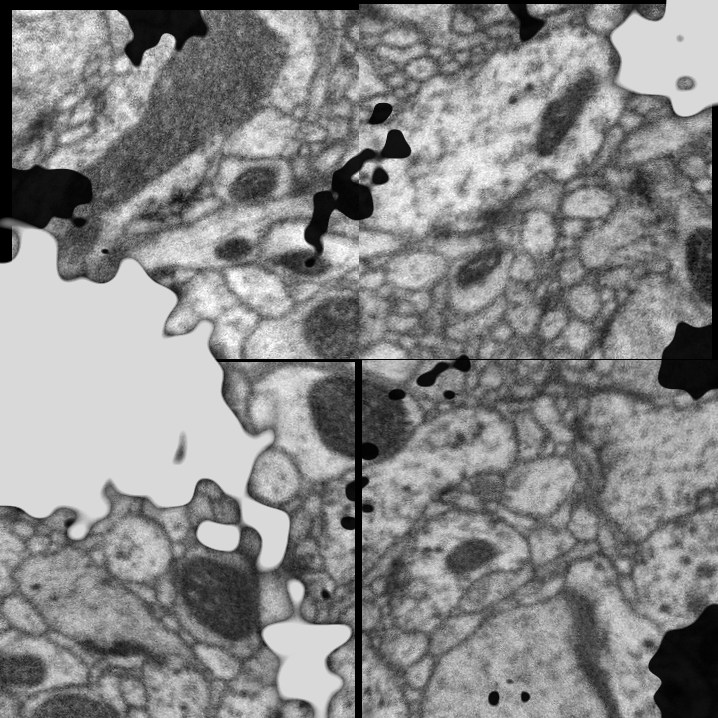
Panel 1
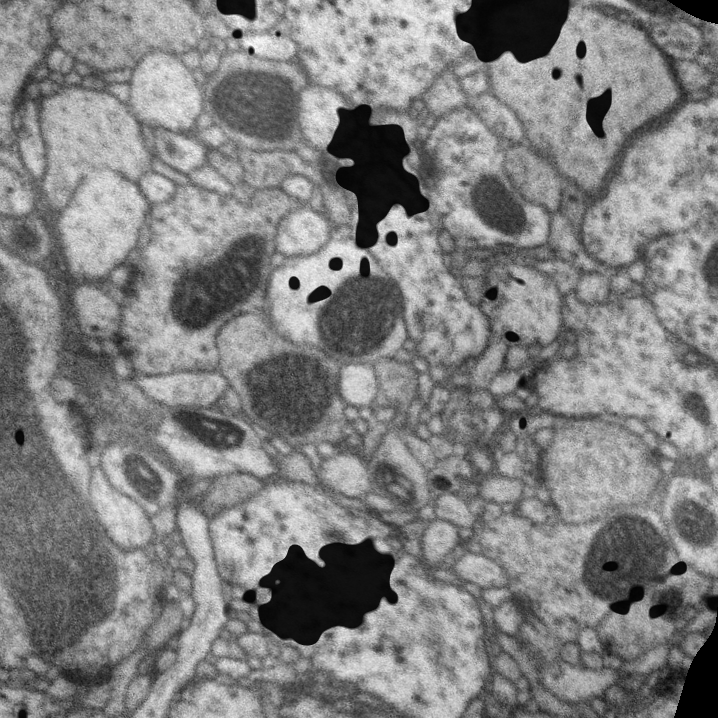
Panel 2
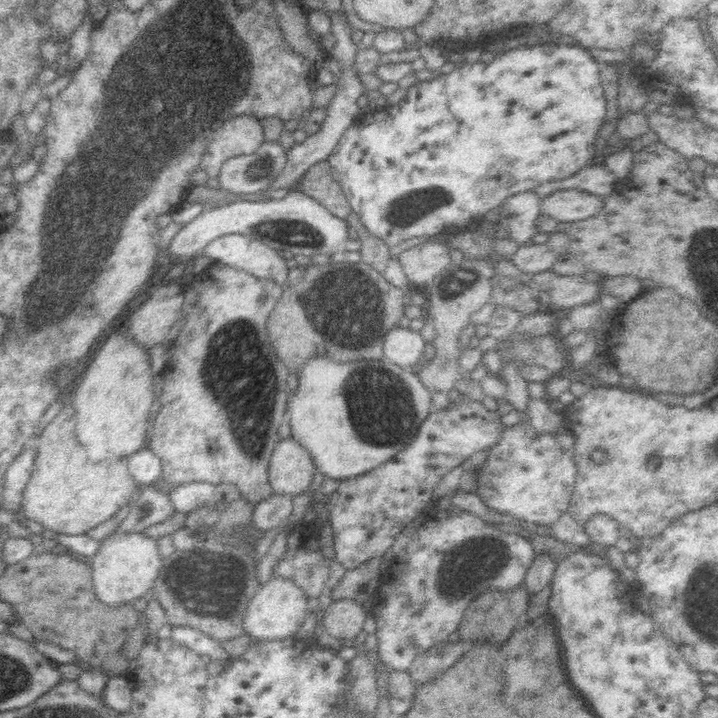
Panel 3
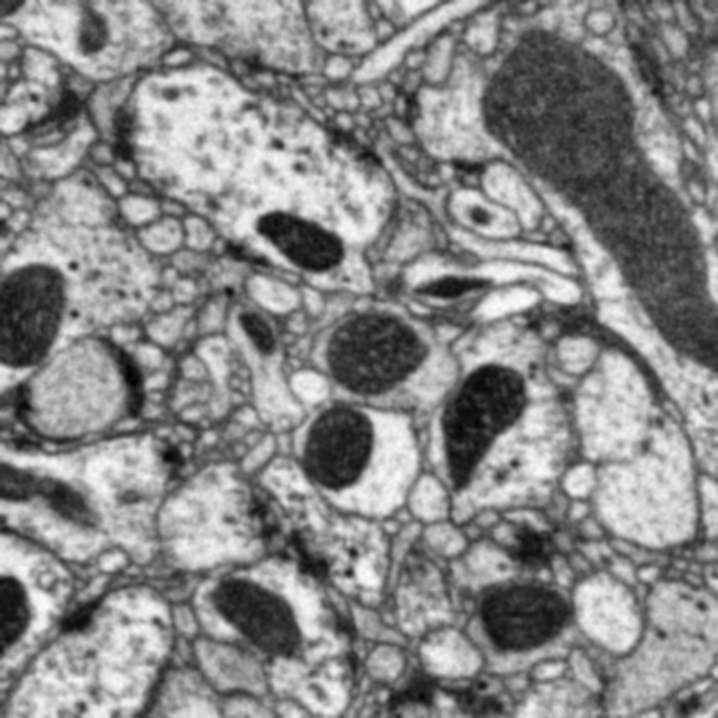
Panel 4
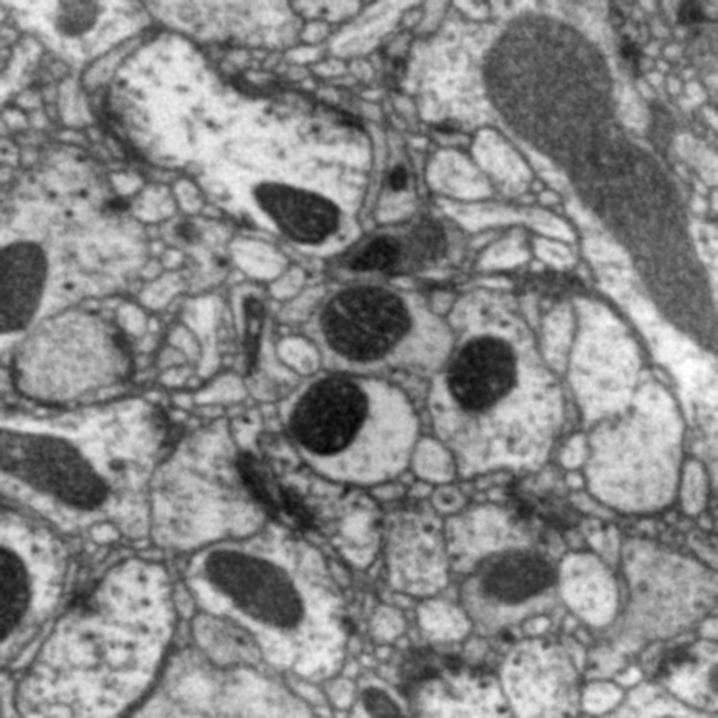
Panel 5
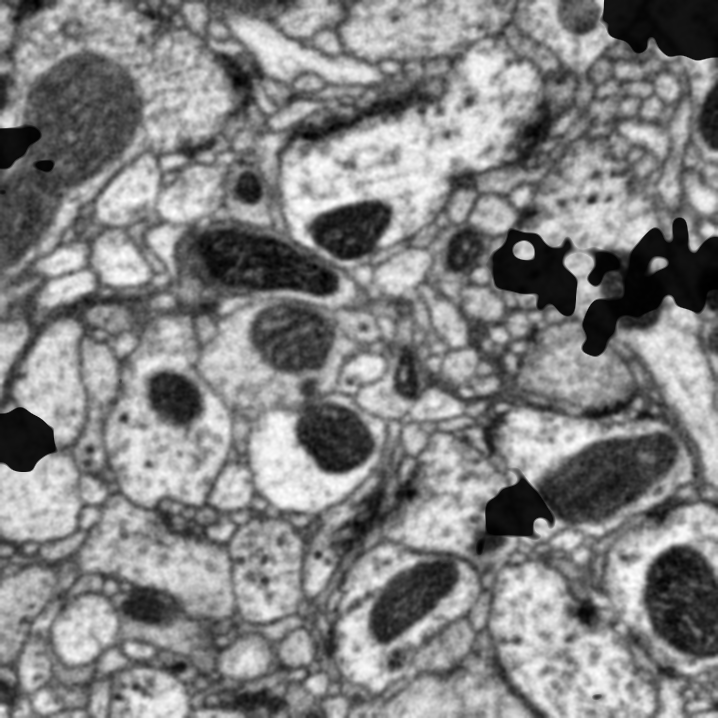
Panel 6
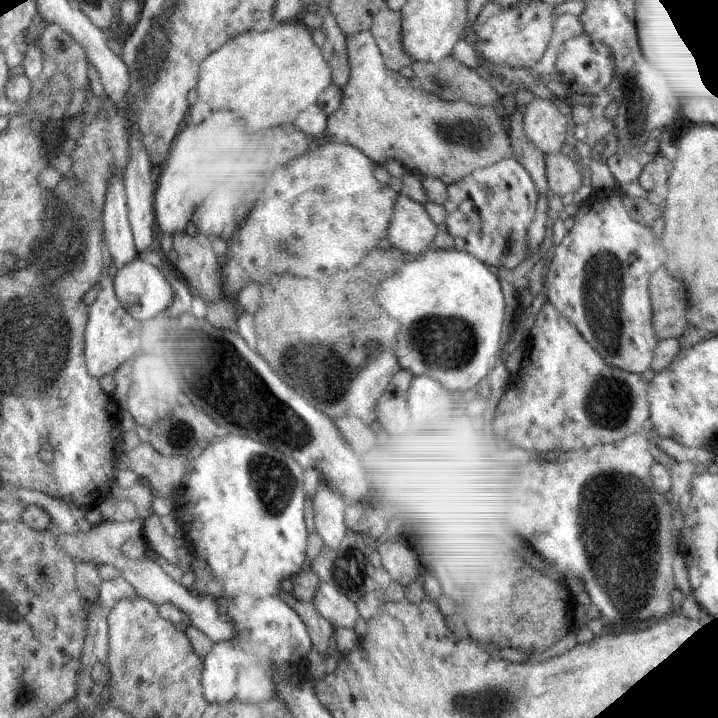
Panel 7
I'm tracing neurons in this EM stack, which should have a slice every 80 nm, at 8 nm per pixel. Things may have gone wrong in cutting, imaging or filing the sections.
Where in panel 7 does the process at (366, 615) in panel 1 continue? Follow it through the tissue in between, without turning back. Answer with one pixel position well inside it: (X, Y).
(563, 175)

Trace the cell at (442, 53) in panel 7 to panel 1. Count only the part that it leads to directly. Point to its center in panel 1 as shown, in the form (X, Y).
(136, 549)

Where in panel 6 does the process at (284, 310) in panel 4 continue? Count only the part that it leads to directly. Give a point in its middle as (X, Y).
(411, 267)

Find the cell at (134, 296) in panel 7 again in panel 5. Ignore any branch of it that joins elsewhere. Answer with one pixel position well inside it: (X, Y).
(511, 251)

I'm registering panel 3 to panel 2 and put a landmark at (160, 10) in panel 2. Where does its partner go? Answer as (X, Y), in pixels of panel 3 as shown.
(93, 627)

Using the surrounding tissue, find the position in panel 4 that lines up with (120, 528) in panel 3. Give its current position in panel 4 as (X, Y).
(607, 550)

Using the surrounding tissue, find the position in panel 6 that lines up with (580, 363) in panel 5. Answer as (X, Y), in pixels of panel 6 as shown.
(75, 400)

